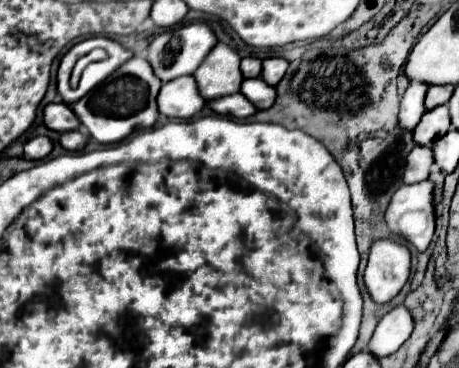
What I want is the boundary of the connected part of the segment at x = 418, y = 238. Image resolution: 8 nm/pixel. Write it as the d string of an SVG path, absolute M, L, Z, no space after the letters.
M431 179L403 185L391 199L385 221L395 235L411 241L419 251L425 251L435 233L435 183Z

